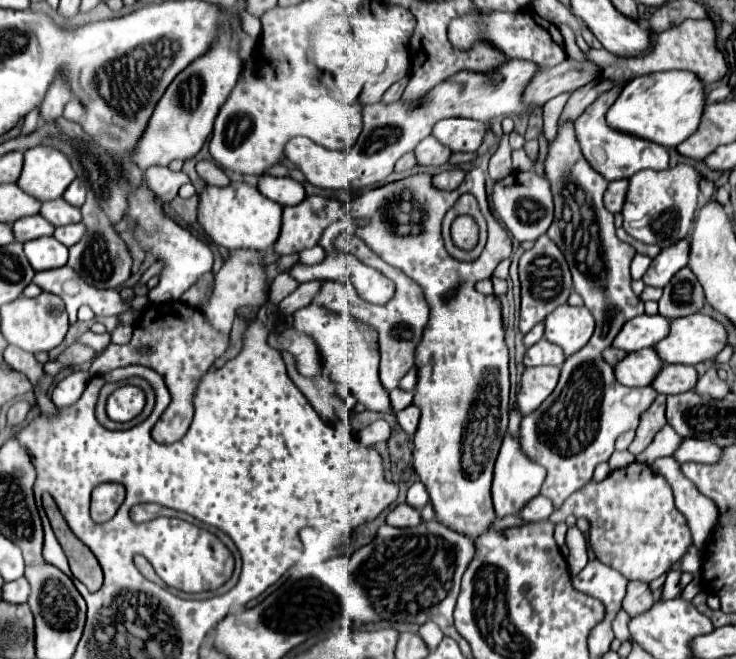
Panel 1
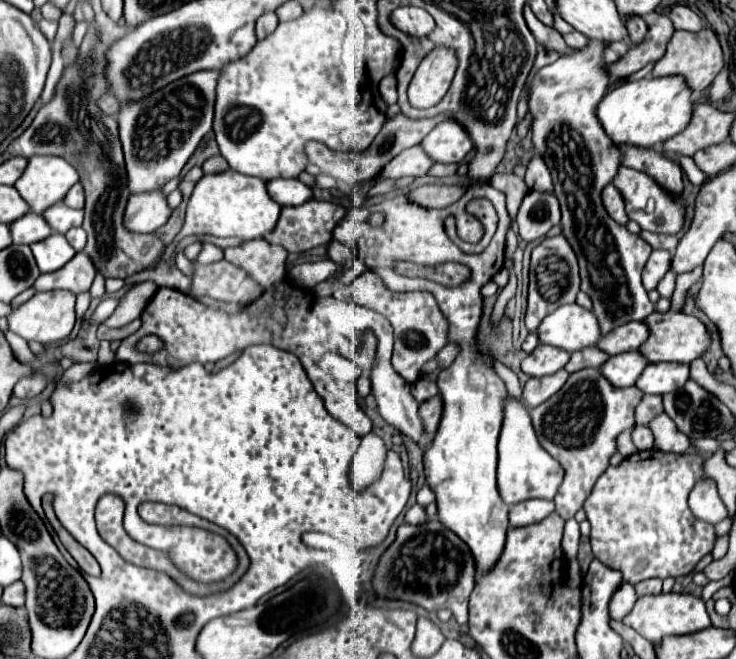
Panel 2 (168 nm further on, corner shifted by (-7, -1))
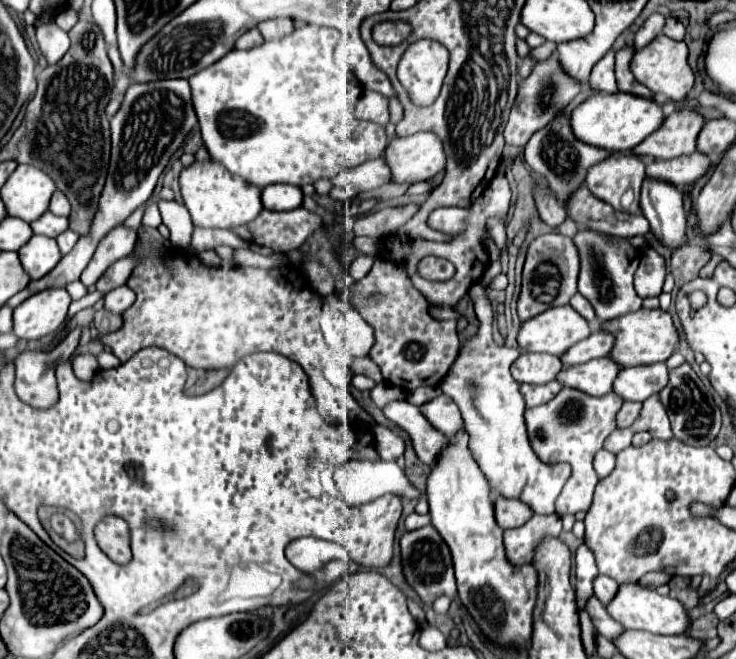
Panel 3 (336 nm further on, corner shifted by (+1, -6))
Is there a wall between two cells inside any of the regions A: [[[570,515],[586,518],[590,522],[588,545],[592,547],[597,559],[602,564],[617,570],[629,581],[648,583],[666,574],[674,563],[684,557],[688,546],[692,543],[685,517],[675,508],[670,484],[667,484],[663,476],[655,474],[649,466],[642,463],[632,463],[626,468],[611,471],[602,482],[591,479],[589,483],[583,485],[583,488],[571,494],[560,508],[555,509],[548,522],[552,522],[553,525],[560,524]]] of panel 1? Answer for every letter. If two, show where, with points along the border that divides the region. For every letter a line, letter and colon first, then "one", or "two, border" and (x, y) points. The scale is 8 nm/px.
A: one

